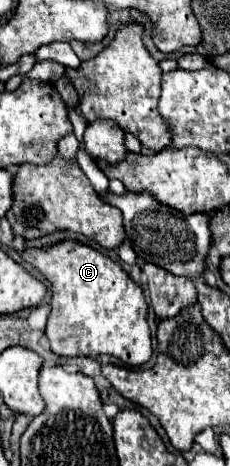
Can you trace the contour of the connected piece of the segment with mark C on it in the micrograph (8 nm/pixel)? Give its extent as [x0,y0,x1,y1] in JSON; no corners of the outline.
[22,238,152,366]

